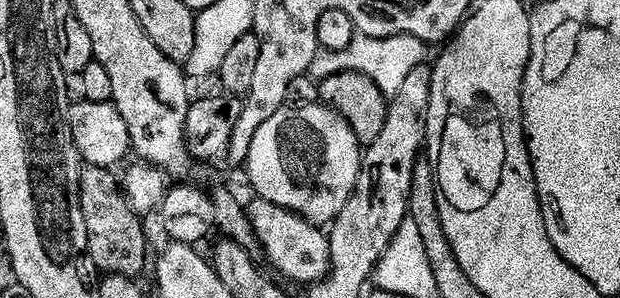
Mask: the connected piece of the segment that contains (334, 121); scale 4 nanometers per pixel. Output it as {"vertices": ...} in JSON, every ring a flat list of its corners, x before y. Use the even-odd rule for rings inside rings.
{"vertices":[[318,102,302,108,286,106,275,118,267,118,251,142,247,169,260,199,298,212,318,226,329,226,355,190,362,155,363,145,355,138,355,130,338,112]]}

